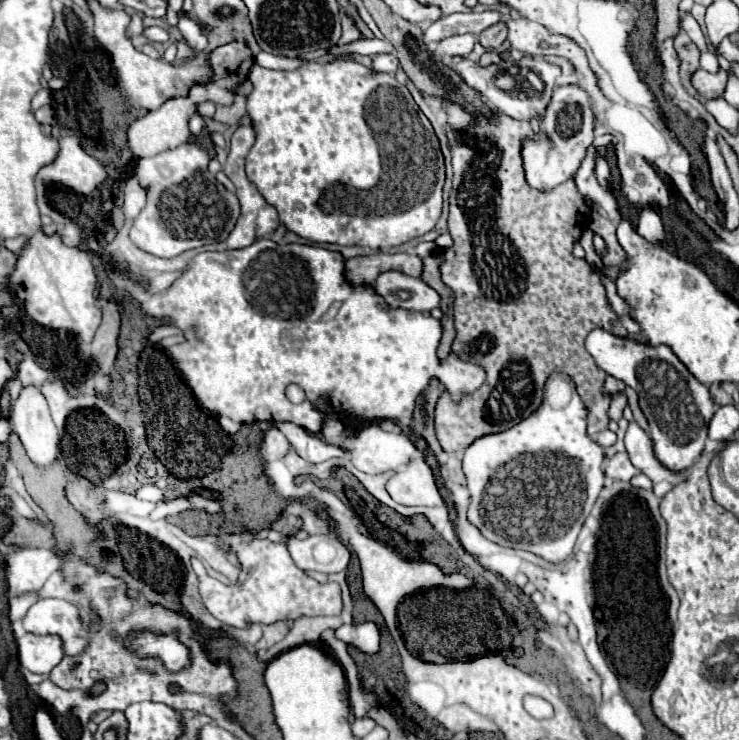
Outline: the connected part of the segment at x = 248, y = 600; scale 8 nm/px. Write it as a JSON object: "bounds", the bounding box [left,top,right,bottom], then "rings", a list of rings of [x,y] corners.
{"bounds":[198,533,342,627],"rings":[[[252,533],[222,537],[230,545],[240,561],[240,581],[236,585],[224,585],[220,581],[200,581],[198,591],[206,609],[224,625],[246,627],[248,623],[274,623],[296,619],[300,615],[338,615],[342,611],[340,587],[336,583],[316,583],[292,561],[286,545],[260,539]]]}

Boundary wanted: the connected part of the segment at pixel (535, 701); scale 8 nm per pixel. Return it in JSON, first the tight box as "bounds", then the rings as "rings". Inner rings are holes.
{"bounds":[524,697,552,719],"rings":[[[526,697],[524,699],[524,705],[526,709],[538,717],[538,719],[544,719],[544,717],[552,717],[552,705],[540,697]]]}

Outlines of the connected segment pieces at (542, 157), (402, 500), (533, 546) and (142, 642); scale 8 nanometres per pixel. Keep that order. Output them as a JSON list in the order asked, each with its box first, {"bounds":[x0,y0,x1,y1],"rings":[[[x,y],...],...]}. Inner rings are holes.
[{"bounds":[522,85,594,191],"rings":[[[576,85],[556,87],[552,99],[540,119],[540,131],[522,141],[522,163],[526,181],[532,189],[550,191],[552,187],[574,177],[586,157],[586,149],[594,139],[594,115],[586,91]],[[544,135],[548,141],[544,141]]]},{"bounds":[386,455,442,505],"rings":[[[418,455],[414,457],[408,465],[404,465],[402,469],[398,469],[386,483],[386,491],[388,495],[400,503],[400,505],[440,505],[442,503],[442,497],[436,489],[436,483],[434,483],[434,475],[432,475],[432,469],[428,467],[428,463],[424,461],[424,455]]]},{"bounds":[464,373,604,563],"rings":[[[552,373],[544,387],[544,403],[516,427],[476,439],[464,455],[464,475],[470,489],[468,521],[492,543],[530,551],[548,563],[562,563],[570,557],[576,537],[588,517],[604,483],[604,449],[586,435],[586,407],[574,383],[564,373]]]},{"bounds":[132,635,188,671],"rings":[[[176,635],[136,637],[132,645],[136,647],[138,655],[142,655],[142,657],[144,655],[160,657],[170,671],[178,671],[188,665],[188,651],[180,641],[176,641]]]}]

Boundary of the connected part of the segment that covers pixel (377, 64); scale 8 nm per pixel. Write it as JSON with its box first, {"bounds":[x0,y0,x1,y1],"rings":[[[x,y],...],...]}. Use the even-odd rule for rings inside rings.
{"bounds":[372,55,398,73],"rings":[[[374,55],[372,57],[372,71],[374,73],[394,73],[398,69],[396,55]]]}

